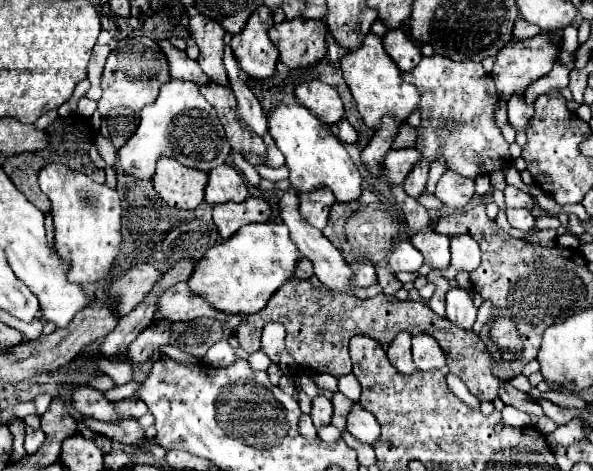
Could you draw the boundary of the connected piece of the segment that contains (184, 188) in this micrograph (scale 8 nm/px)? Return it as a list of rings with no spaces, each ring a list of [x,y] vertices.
[[[160,159],[156,175],[152,179],[158,195],[178,209],[196,209],[204,201],[204,189],[208,185],[208,173],[182,167],[172,159]]]

